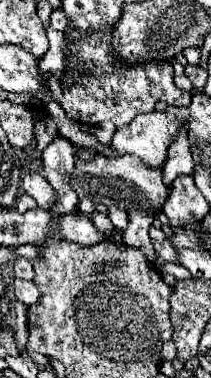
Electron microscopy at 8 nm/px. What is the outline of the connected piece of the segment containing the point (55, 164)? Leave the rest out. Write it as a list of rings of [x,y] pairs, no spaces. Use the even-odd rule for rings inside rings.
[[[57,136],[45,150],[41,156],[41,164],[43,164],[43,176],[47,178],[47,182],[55,188],[59,202],[53,210],[53,214],[67,214],[75,208],[75,204],[79,202],[77,194],[73,192],[69,178],[73,174],[75,168],[75,146],[63,138]]]

